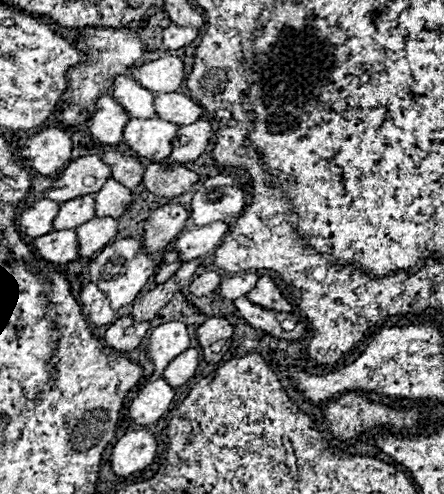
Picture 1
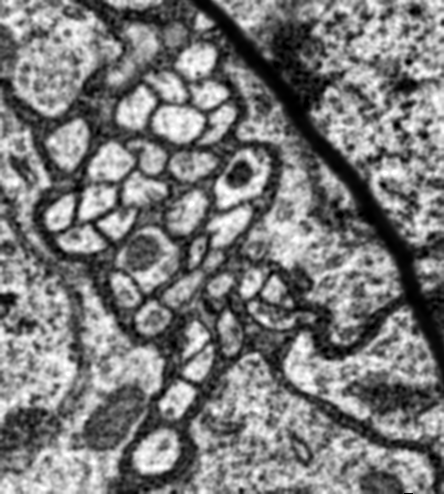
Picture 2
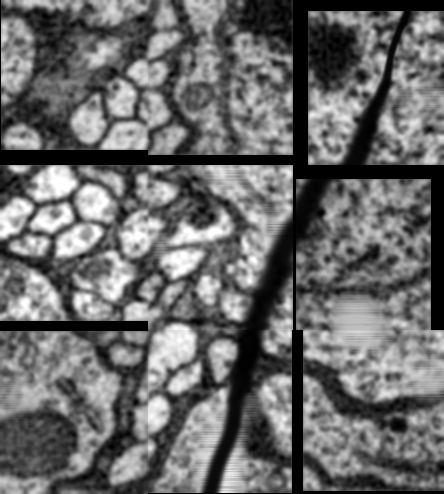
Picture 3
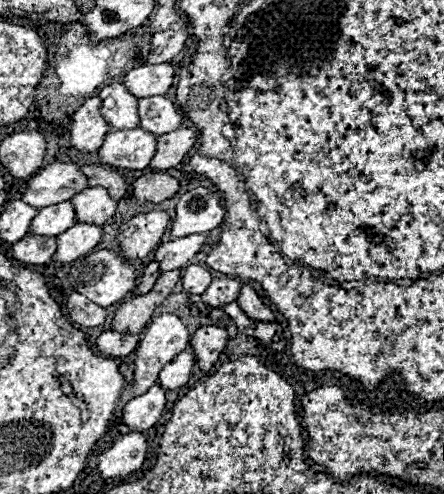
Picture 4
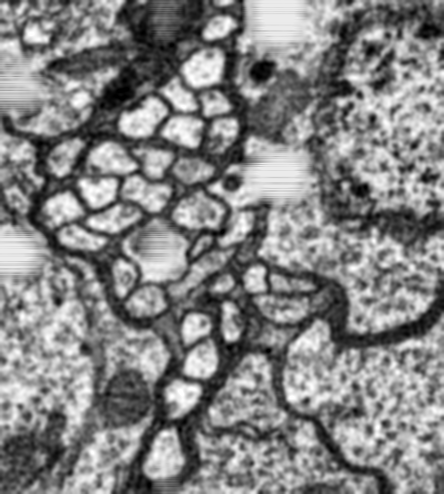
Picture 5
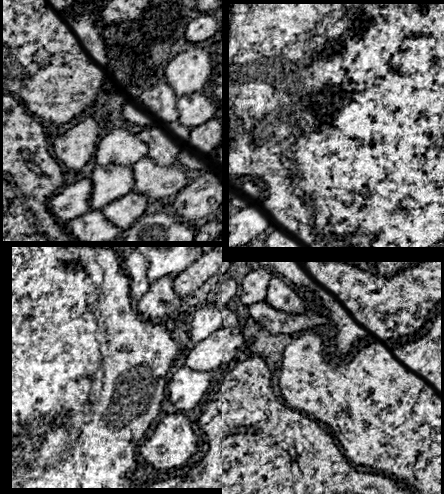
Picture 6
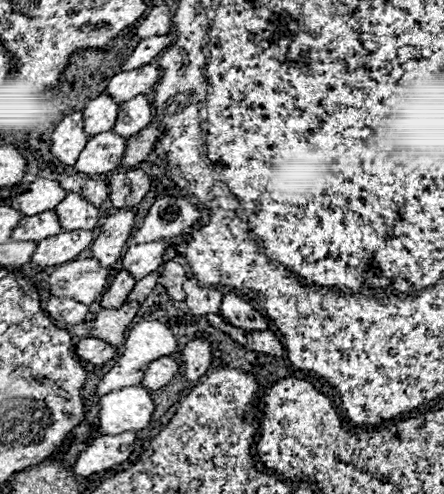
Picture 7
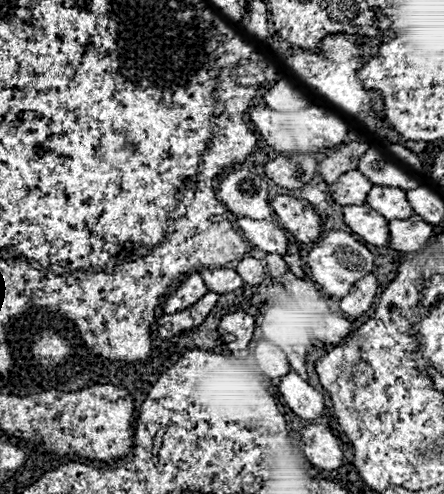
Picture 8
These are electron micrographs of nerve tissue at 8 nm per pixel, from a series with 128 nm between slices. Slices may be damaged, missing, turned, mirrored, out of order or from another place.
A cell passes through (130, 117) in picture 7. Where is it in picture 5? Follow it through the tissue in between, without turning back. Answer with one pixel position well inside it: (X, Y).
(214, 103)

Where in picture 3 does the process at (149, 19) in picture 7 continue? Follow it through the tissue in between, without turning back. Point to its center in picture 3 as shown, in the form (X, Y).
(167, 17)

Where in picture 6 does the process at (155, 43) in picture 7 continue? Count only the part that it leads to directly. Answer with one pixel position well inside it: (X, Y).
(202, 29)

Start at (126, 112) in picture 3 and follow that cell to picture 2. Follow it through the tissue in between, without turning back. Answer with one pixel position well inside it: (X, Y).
(170, 88)

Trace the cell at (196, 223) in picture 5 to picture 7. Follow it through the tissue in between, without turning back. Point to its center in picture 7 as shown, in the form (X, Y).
(113, 240)

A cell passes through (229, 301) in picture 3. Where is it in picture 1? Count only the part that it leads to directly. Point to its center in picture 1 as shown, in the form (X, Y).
(239, 286)

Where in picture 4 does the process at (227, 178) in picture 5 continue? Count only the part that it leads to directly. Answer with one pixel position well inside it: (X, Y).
(200, 211)

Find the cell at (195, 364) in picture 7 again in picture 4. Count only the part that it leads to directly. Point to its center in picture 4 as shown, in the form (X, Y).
(208, 342)

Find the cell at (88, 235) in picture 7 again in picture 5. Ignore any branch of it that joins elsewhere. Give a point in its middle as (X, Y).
(115, 221)

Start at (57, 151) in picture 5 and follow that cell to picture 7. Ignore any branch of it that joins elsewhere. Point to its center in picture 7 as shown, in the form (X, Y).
(3, 167)

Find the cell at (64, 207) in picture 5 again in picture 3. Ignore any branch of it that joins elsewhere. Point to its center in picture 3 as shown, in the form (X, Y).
(4, 223)

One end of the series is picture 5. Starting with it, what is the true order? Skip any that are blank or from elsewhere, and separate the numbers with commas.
5, 6, 2, 1, 8, 4, 3, 7

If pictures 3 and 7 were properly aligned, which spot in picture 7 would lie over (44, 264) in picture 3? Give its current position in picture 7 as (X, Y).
(34, 269)

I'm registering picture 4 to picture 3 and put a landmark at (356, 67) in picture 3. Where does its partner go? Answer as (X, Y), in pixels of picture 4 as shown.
(333, 51)

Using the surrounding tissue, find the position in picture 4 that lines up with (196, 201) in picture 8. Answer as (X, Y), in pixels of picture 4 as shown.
(259, 214)

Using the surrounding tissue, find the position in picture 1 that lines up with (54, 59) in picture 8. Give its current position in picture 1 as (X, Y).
(406, 73)

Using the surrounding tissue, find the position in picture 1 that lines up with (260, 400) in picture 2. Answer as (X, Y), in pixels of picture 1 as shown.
(250, 405)

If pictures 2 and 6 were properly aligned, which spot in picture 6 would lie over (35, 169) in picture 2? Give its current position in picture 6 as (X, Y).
(36, 160)

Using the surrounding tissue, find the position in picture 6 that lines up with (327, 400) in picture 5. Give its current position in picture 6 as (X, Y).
(328, 403)

